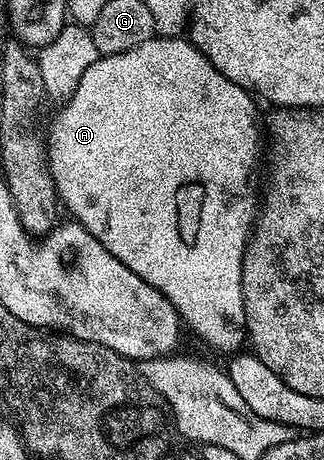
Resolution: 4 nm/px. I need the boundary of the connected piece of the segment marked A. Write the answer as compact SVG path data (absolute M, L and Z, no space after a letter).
M156 35L156 36L154 36L154 37L152 37L152 38L151 38L151 40L150 40L150 41L146 41L146 42L145 42L145 43L141 43L141 44L140 44L140 45L138 45L138 46L137 46L137 47L133 47L133 48L132 48L132 49L130 49L130 50L129 50L129 51L125 51L125 52L124 52L124 53L114 53L114 54L113 54L113 55L109 55L109 56L108 56L108 57L104 57L104 56L100 56L100 58L99 58L99 60L98 60L98 61L96 61L96 62L95 62L95 63L93 63L93 65L92 65L92 66L91 66L91 67L89 67L89 69L88 69L88 70L87 70L87 71L85 71L85 73L84 73L84 74L83 74L83 75L81 75L81 79L80 79L80 83L79 83L79 86L78 86L78 87L77 87L77 88L76 88L76 90L75 90L75 91L73 91L73 93L72 93L72 95L71 95L71 97L69 97L69 98L68 98L68 99L67 99L67 100L64 100L64 101L63 101L63 102L62 102L62 105L61 105L61 107L63 107L63 110L61 110L61 111L60 111L60 113L59 113L59 114L57 114L57 115L56 115L56 117L55 117L55 122L53 122L53 123L52 123L52 125L51 125L51 130L49 130L49 131L48 131L48 130L46 130L46 133L45 133L45 140L46 140L46 142L47 142L47 166L49 166L49 168L50 168L50 169L51 169L51 174L52 174L52 175L53 175L53 179L54 179L54 180L55 180L55 190L57 190L57 191L58 191L58 193L59 193L59 200L60 200L60 202L62 202L62 204L63 204L63 205L64 205L64 206L65 206L65 209L66 209L66 212L67 212L67 209L68 209L68 211L69 211L69 212L71 212L71 213L68 213L68 214L70 214L70 216L71 216L71 217L72 217L72 218L74 218L74 220L76 220L76 221L78 221L78 222L79 222L79 224L81 224L81 225L83 225L83 226L84 226L84 227L85 227L85 231L89 231L89 235L93 235L93 239L97 239L97 243L101 243L101 247L105 247L105 251L109 251L109 252L110 252L110 253L111 253L111 254L112 254L112 255L113 255L113 256L115 256L115 257L116 257L116 258L117 258L117 259L121 259L121 263L125 263L125 267L129 267L129 271L133 271L133 275L141 275L141 279L145 279L145 283L149 283L149 287L153 287L153 288L154 288L154 289L156 289L156 290L157 290L157 291L161 291L161 295L165 295L165 299L169 299L169 303L173 303L173 307L174 307L174 308L175 308L175 309L176 309L176 310L177 310L177 311L178 311L178 312L179 312L179 320L180 320L180 322L182 322L182 324L183 324L183 325L184 325L184 326L186 326L186 328L187 328L187 325L188 325L188 327L189 327L189 328L191 328L191 329L192 329L192 331L193 331L193 332L195 332L195 333L196 333L196 335L197 335L197 336L199 336L199 337L200 337L200 339L201 339L201 340L203 340L203 341L204 341L204 343L205 343L205 344L207 344L207 345L212 345L212 347L213 347L213 348L215 348L215 349L220 349L220 351L221 351L221 352L223 352L223 353L227 353L227 354L226 354L226 355L231 355L231 354L234 354L234 353L235 353L235 352L236 352L236 351L239 351L239 350L242 350L242 349L243 349L243 348L244 348L244 345L245 345L245 330L246 330L246 327L247 327L247 324L246 324L246 323L245 323L245 307L244 307L244 306L243 306L243 288L242 288L242 287L241 287L241 271L242 271L242 270L243 270L243 256L244 256L244 255L245 255L245 251L246 251L246 250L247 250L247 241L248 241L248 239L250 239L250 238L251 238L251 231L252 231L252 228L253 228L253 226L254 226L254 224L255 224L255 218L256 218L256 216L257 216L257 210L258 210L258 208L259 208L259 206L260 206L260 204L261 204L261 197L260 197L260 194L259 194L259 193L258 193L258 192L257 192L257 185L256 185L256 189L255 189L255 168L257 168L257 167L258 167L258 165L259 165L259 152L261 152L261 151L262 151L262 149L263 149L263 152L264 152L264 149L265 149L265 133L264 133L264 130L263 130L263 129L262 129L262 128L261 128L261 117L260 117L260 121L259 121L259 113L258 113L258 111L257 111L257 110L255 110L255 104L257 104L257 101L256 101L256 98L255 98L255 97L254 97L254 96L252 96L252 94L250 94L250 93L248 93L248 92L247 92L247 90L245 90L245 89L243 89L243 88L241 88L241 87L240 87L240 86L239 86L239 85L238 85L238 84L237 84L237 83L233 83L233 82L232 82L232 81L230 81L230 80L229 80L229 79L225 79L225 75L221 75L221 71L217 71L217 67L213 67L213 63L209 63L209 59L205 59L205 55L201 55L201 51L200 51L200 50L199 50L199 48L198 48L198 47L197 47L197 46L196 46L196 45L193 45L193 44L191 44L191 42L190 42L190 40L187 40L187 39L184 39L184 38L183 38L183 37L160 37L160 36L158 36L158 35Z

